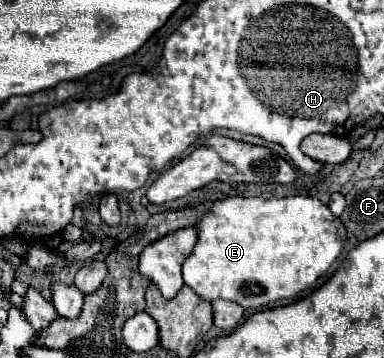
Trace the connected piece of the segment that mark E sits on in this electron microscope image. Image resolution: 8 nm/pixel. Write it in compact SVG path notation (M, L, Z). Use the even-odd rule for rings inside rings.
M311 196L219 200L197 230L199 240L183 264L185 284L209 302L223 298L253 310L313 288L347 240L343 222Z

